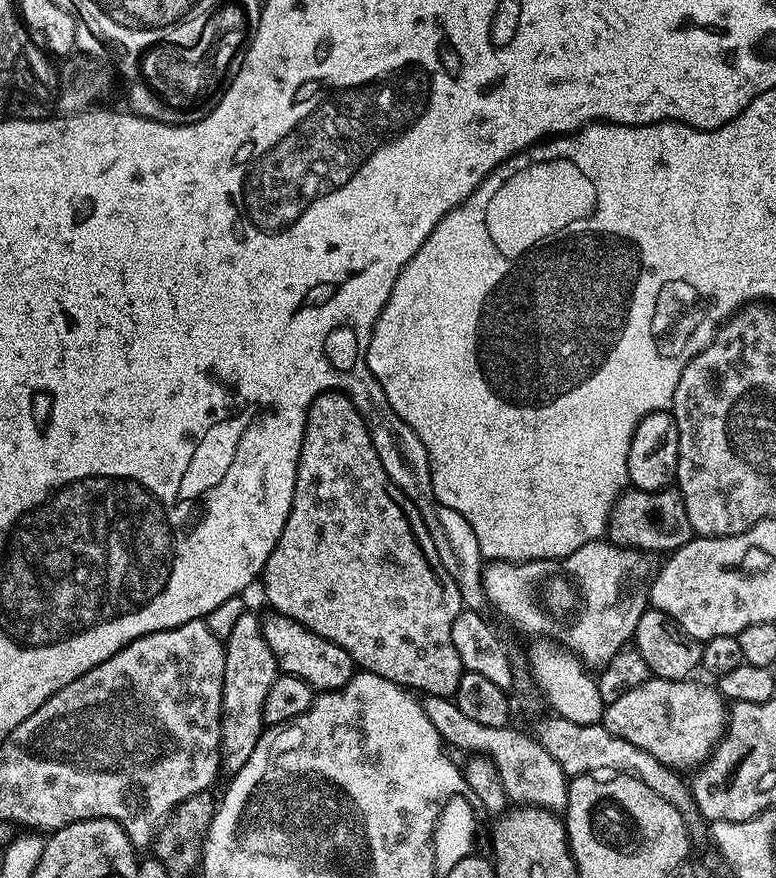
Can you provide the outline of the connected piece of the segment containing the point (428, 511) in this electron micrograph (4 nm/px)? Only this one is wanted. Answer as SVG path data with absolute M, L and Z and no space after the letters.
M369 368L356 372L356 376L350 380L340 380L336 391L351 396L354 406L360 409L390 482L394 482L394 486L398 486L398 490L402 490L402 494L406 494L406 498L410 498L410 502L414 502L422 514L426 530L430 530L430 539L434 541L434 550L438 550L438 559L449 572L450 578L454 578L464 599L465 609L483 613L489 607L489 602L484 593L482 578L486 561L478 546L478 537L474 535L474 530L470 530L470 522L466 522L458 510L450 510L450 506L442 506L442 502L438 502L430 470L430 454L426 446L422 446L422 438L418 438L418 434L414 434L412 427L397 414L394 406L390 406L386 390L382 390L378 378L372 376Z

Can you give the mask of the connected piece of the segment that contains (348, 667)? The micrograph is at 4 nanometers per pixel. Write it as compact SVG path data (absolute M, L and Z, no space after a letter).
M280 612L265 615L263 621L266 646L270 646L281 673L302 677L317 693L332 692L350 682L354 665L350 654L346 654L342 646L334 646L334 642L324 640L314 634L314 630L306 630L306 626L286 618Z

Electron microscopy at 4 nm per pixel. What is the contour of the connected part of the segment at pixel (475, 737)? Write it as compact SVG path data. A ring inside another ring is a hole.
M425 695L422 703L430 722L434 722L434 730L438 730L440 739L445 745L461 748L465 754L479 754L492 761L501 776L502 786L509 801L516 806L546 808L550 812L559 813L568 804L568 781L562 766L550 758L550 754L540 744L539 739L519 732L515 726L499 728L498 726L482 726L474 722L468 715L458 710L455 699L447 696Z

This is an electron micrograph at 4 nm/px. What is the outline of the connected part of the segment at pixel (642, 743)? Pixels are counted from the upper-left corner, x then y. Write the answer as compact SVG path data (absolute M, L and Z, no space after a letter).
M649 678L642 682L642 686L634 686L634 690L629 690L627 694L622 694L622 698L614 698L614 702L606 705L604 728L618 738L626 742L634 742L646 754L654 754L658 762L668 765L677 770L695 770L711 756L716 749L716 743L724 734L726 727L726 701L715 687L707 688L704 684L695 684L695 679L687 680L657 680Z

